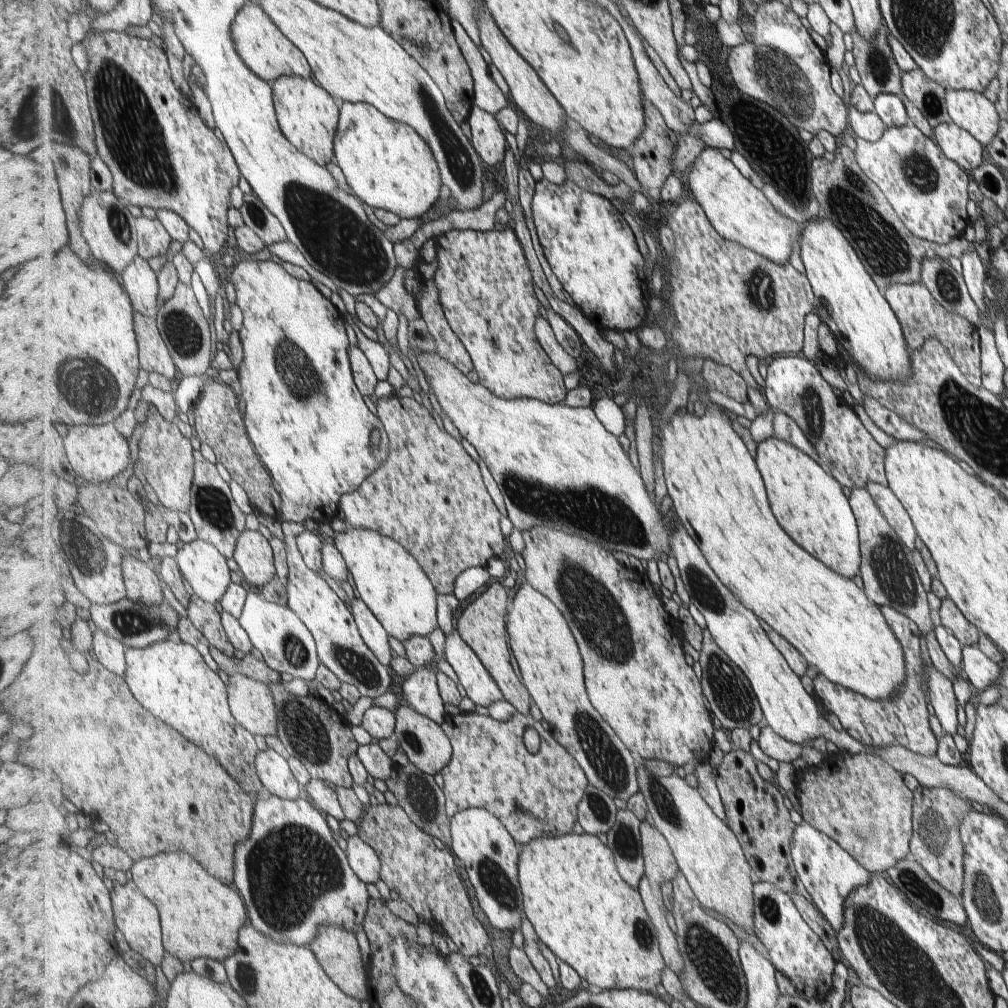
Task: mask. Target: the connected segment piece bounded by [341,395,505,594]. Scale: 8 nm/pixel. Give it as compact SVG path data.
M397 395L391 398L382 398L377 400L376 404L379 418L384 422L389 438L391 438L391 454L389 462L383 464L371 476L368 476L359 490L354 493L347 493L341 502L341 510L345 514L345 522L347 525L355 527L365 527L381 531L381 534L394 538L400 542L417 560L421 566L428 572L429 578L432 578L436 589L441 594L453 594L456 588L456 580L467 569L473 567L487 567L488 562L493 557L500 557L505 552L505 536L501 532L501 516L504 514L500 511L497 503L494 501L492 494L489 492L488 486L484 481L484 474L480 469L480 464L475 462L469 452L463 448L463 444L459 440L455 440L451 434L439 429L439 424L435 422L435 418L431 416L431 412L414 400L413 397L399 397Z

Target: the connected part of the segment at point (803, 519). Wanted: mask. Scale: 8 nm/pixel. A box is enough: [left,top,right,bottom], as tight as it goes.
[756,436,862,578]

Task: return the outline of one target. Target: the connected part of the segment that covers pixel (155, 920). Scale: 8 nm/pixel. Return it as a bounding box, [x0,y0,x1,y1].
[111,878,165,966]

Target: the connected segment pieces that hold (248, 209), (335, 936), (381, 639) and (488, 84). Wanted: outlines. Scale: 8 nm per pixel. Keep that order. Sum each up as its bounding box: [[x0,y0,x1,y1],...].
[[239,192,289,246],[310,926,371,1001],[351,598,395,666],[452,20,507,114]]

